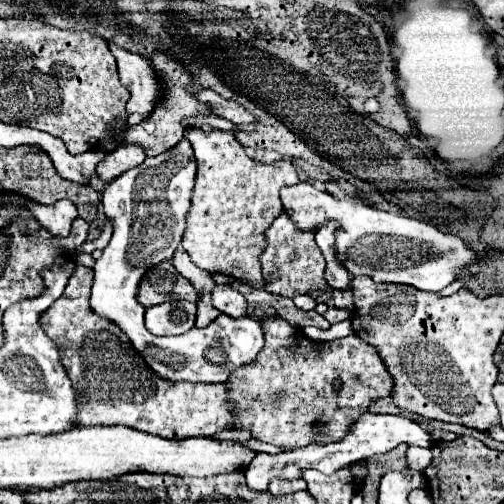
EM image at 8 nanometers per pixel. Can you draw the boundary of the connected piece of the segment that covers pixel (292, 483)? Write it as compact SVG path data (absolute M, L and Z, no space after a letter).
M273 479L273 483L269 483L269 493L273 495L285 495L303 489L307 489L303 479Z

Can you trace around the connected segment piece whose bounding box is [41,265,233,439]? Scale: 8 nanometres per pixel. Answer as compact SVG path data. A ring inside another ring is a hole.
M77 265L61 299L41 315L43 331L57 343L73 389L79 395L77 423L123 425L165 439L209 437L217 431L233 429L227 383L167 383L157 377L121 329L91 311L91 283L93 269Z

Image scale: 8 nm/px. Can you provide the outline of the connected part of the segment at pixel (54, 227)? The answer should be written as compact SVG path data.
M65 199L49 205L49 231L55 237L67 237L75 217L77 217L77 207L73 203L67 203Z

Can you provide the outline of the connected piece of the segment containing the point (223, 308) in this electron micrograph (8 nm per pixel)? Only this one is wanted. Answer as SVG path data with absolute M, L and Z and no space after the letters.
M217 285L217 287L213 289L213 305L215 305L221 313L225 313L225 315L229 315L229 317L235 317L235 319L253 315L251 305L249 305L249 303L245 301L245 297L243 297L237 289L233 289L231 285Z

